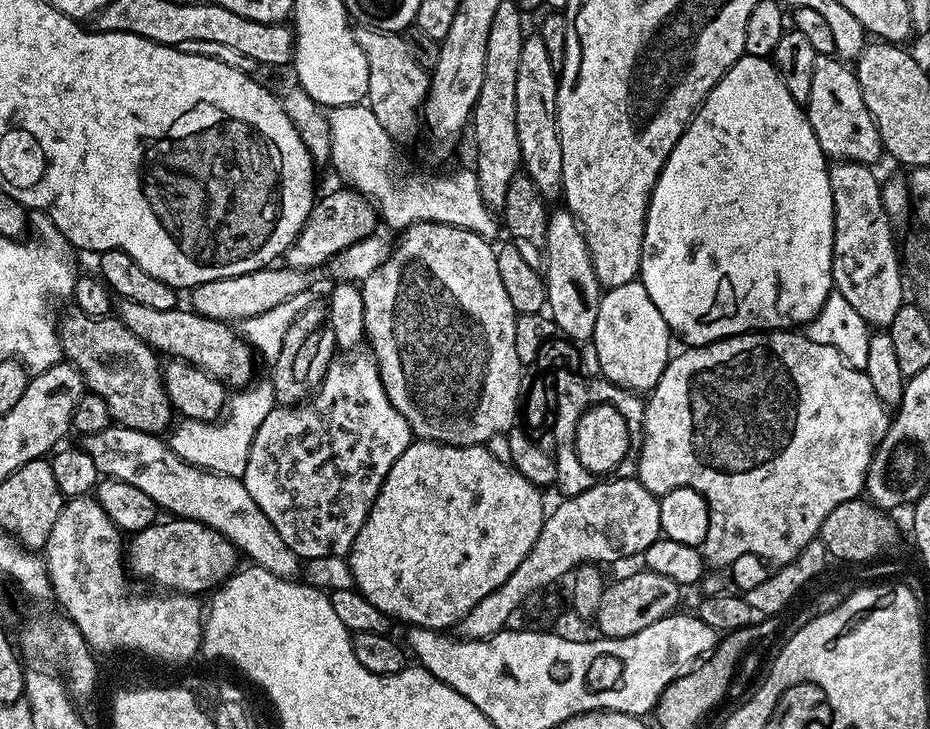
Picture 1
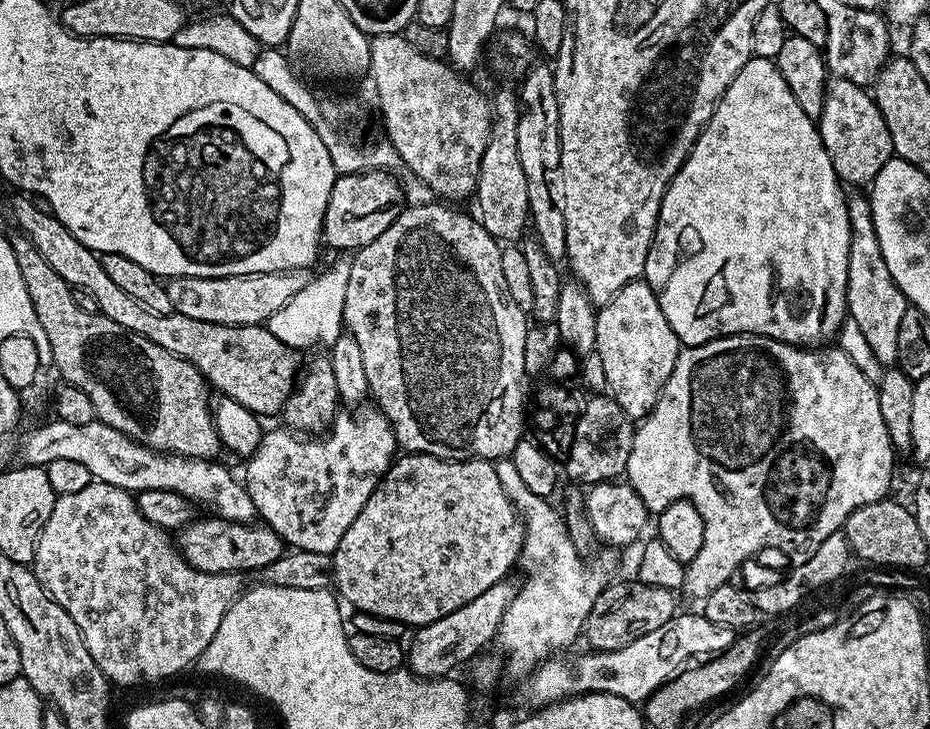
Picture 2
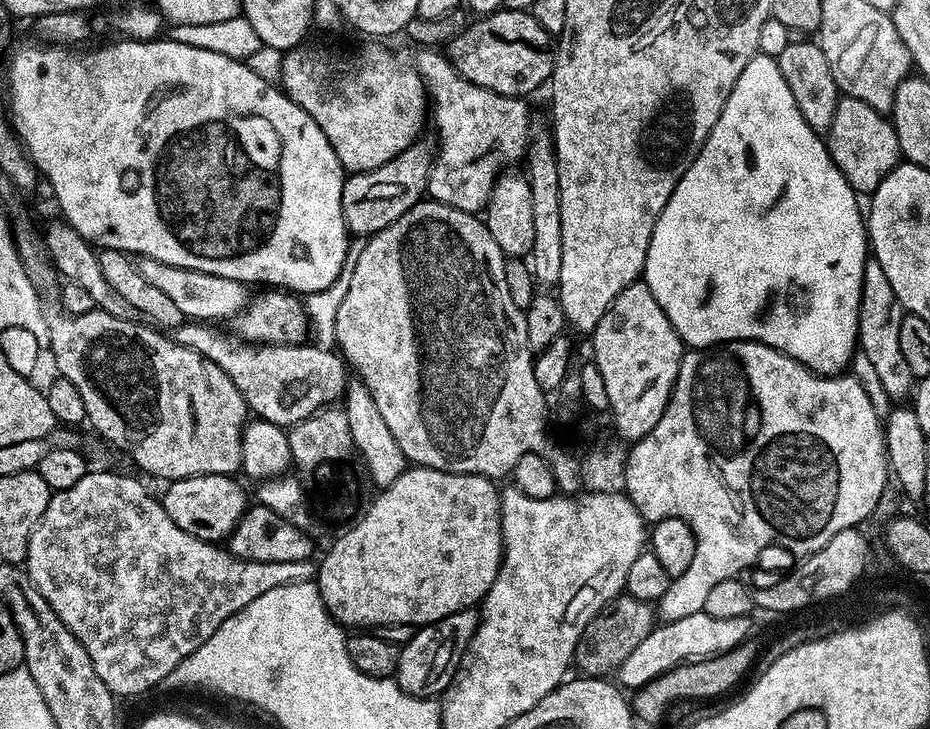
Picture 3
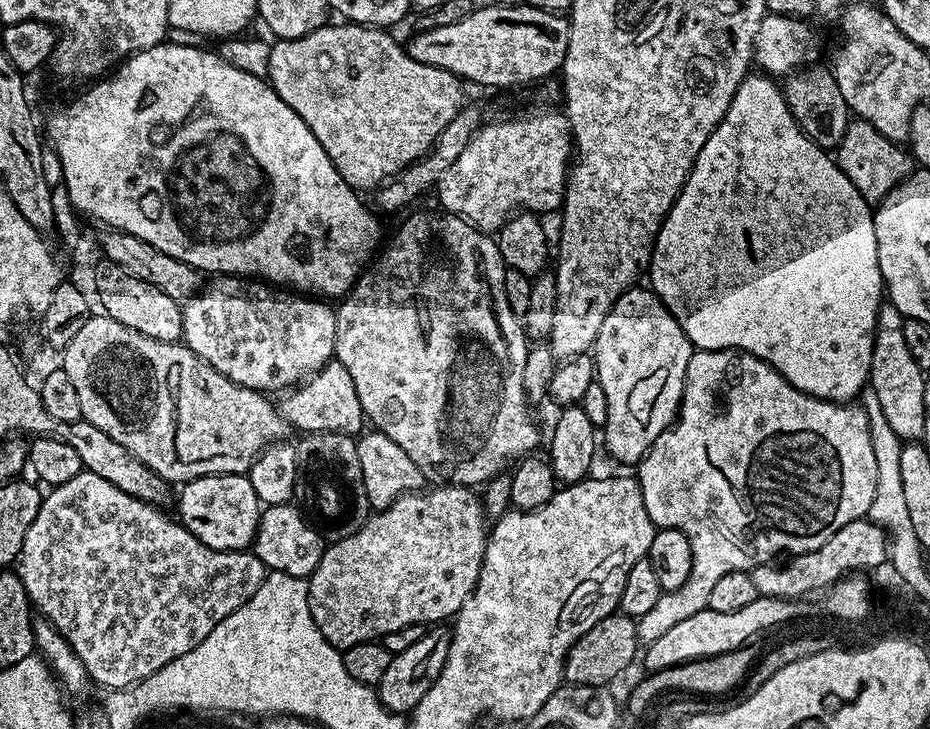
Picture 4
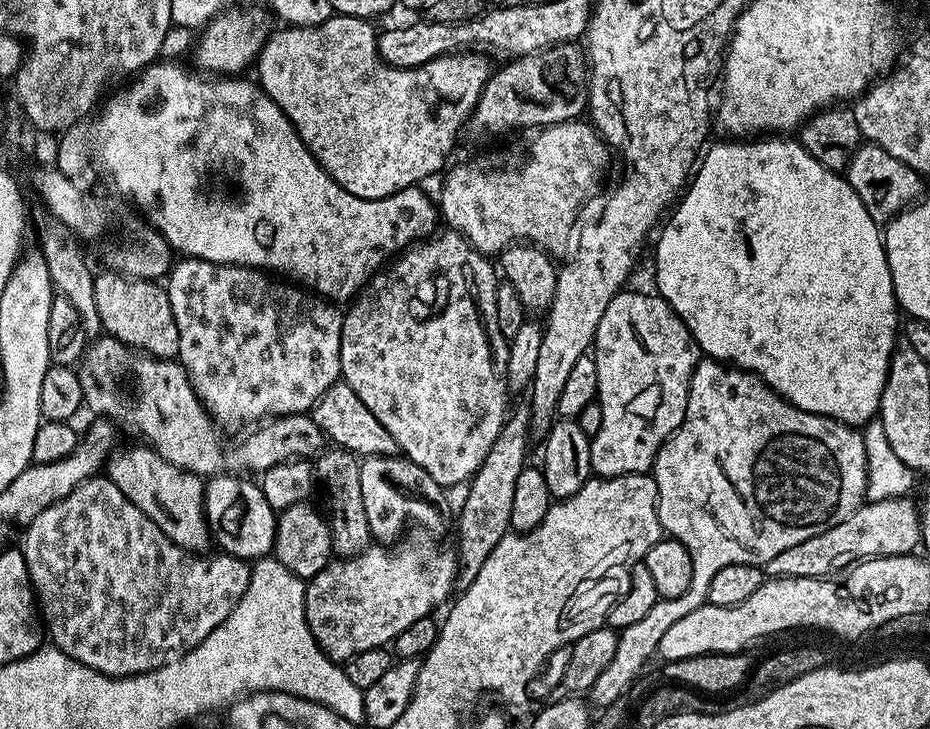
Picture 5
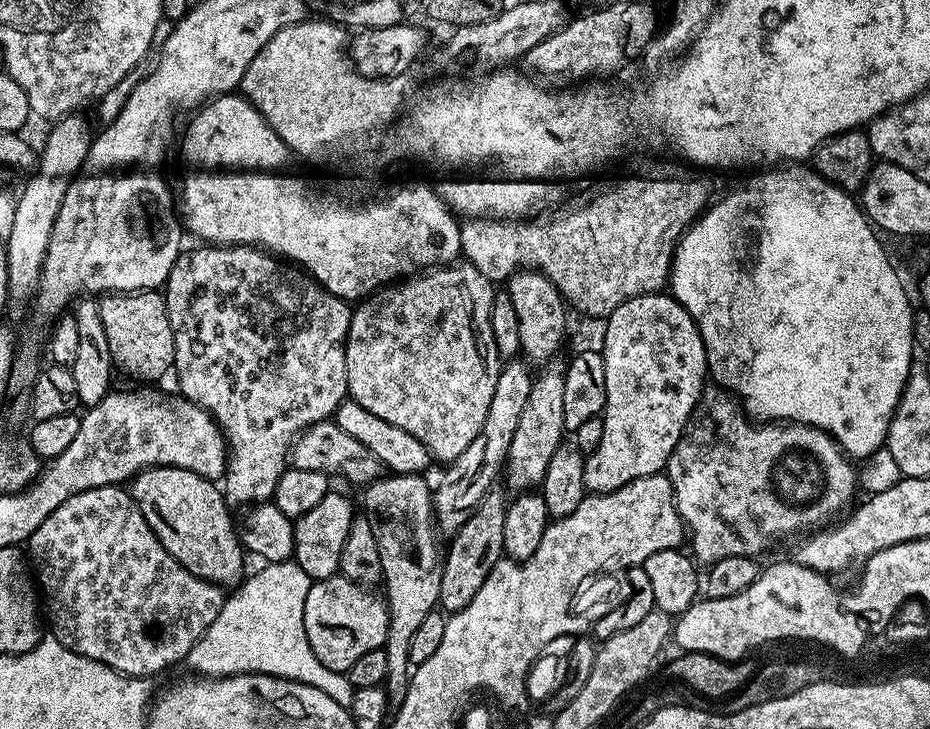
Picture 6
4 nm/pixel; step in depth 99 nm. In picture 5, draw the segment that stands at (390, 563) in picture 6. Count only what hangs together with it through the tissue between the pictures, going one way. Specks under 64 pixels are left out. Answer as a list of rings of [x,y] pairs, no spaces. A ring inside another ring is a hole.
[[[403,455],[395,456],[365,456],[360,460],[360,473],[362,474],[362,503],[366,505],[366,522],[370,522],[373,541],[380,546],[391,546],[405,535],[404,532],[411,524],[417,524],[421,533],[438,532],[444,526],[444,511],[448,508],[448,500],[444,497],[445,489],[422,466]]]

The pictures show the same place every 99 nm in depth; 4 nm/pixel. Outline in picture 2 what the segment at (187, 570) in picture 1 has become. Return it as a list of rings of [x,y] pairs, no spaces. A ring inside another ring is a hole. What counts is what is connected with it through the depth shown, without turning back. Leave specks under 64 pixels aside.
[[[219,518],[208,519],[212,520],[193,519],[178,532],[178,551],[187,564],[194,566],[194,570],[210,574],[219,572],[256,574],[260,569],[270,566],[270,562],[278,562],[278,558],[286,551],[284,539],[263,522],[243,524]]]

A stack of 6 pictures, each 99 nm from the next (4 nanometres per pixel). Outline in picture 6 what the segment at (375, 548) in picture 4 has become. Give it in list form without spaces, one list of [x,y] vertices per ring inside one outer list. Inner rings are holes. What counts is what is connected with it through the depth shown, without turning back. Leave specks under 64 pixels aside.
[[[339,574],[325,580],[315,581],[310,586],[304,607],[306,638],[310,642],[310,650],[314,650],[318,662],[322,662],[322,666],[326,666],[326,670],[346,674],[361,654],[384,647],[388,637],[388,605],[379,595],[376,597],[372,592],[375,591],[369,590],[365,585],[350,582],[345,576]]]

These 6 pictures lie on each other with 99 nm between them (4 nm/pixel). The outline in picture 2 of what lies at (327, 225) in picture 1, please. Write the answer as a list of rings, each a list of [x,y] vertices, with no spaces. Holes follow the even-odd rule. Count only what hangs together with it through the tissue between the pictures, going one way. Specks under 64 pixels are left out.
[[[391,171],[337,175],[324,215],[323,243],[332,248],[364,248],[396,221],[405,204],[404,185]]]

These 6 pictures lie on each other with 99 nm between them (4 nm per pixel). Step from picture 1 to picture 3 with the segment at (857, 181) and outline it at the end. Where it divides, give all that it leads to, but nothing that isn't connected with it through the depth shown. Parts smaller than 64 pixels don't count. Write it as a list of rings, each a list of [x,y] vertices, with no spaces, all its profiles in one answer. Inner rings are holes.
[[[869,259],[868,265],[864,268],[864,277],[862,278],[862,298],[860,299],[860,338],[858,341],[859,351],[870,358],[871,364],[878,373],[878,379],[882,381],[882,387],[886,389],[886,394],[894,402],[904,402],[904,400],[913,395],[914,377],[910,370],[910,365],[906,362],[906,357],[902,354],[902,346],[898,343],[898,329],[902,326],[902,318],[906,315],[904,307],[901,306],[900,300],[896,296],[894,286],[890,278],[886,278],[884,264],[879,259]]]

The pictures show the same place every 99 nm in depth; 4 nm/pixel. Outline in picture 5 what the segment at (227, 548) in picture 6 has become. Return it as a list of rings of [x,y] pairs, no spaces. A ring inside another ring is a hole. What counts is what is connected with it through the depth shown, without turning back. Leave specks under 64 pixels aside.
[[[150,446],[139,447],[124,449],[121,447],[107,461],[107,479],[112,480],[114,486],[118,486],[118,490],[122,490],[122,494],[126,494],[126,498],[130,498],[130,502],[134,502],[134,506],[138,506],[138,510],[142,510],[142,514],[146,514],[146,518],[153,520],[158,526],[158,530],[162,530],[162,534],[166,534],[166,538],[170,538],[170,542],[174,542],[178,547],[184,548],[188,552],[207,553],[210,548],[210,533],[204,517],[205,481],[194,472],[187,472],[166,462],[166,458],[159,456]]]

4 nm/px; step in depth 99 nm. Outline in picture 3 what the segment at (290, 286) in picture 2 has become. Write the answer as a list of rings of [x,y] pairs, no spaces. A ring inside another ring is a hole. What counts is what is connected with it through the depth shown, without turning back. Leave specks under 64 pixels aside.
[[[141,259],[139,265],[142,270],[142,278],[147,278],[157,290],[163,290],[178,306],[178,310],[182,310],[182,314],[189,321],[224,322],[237,316],[248,305],[249,289],[236,280],[206,274],[198,270],[190,270],[189,268],[170,266],[166,262],[158,262],[157,260]]]

